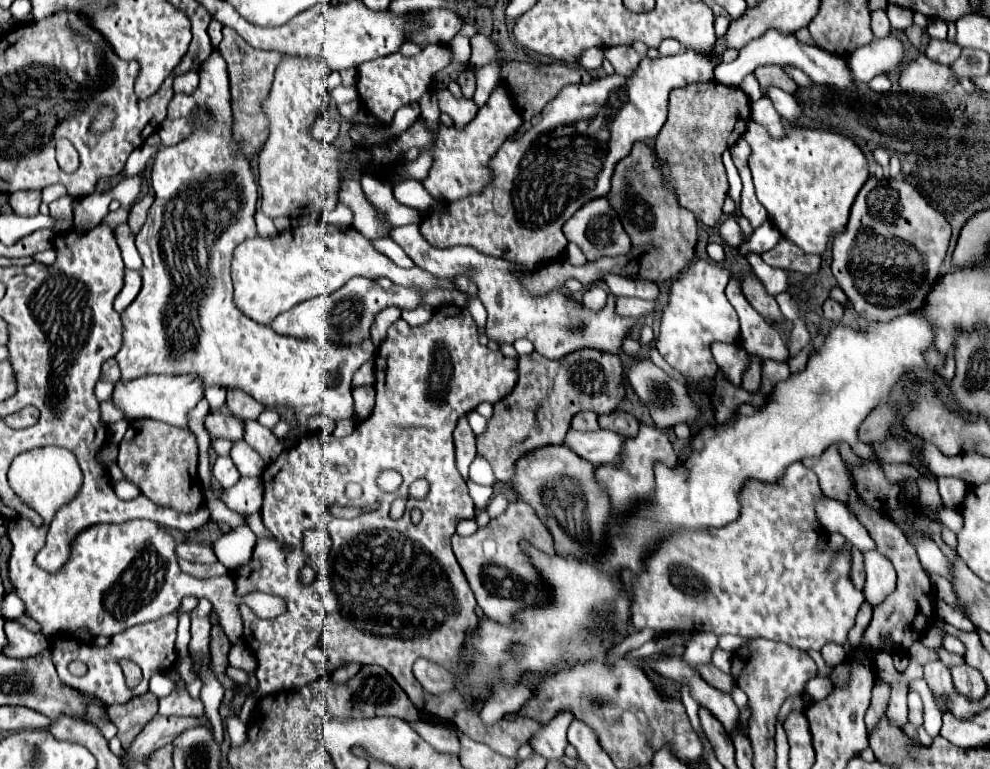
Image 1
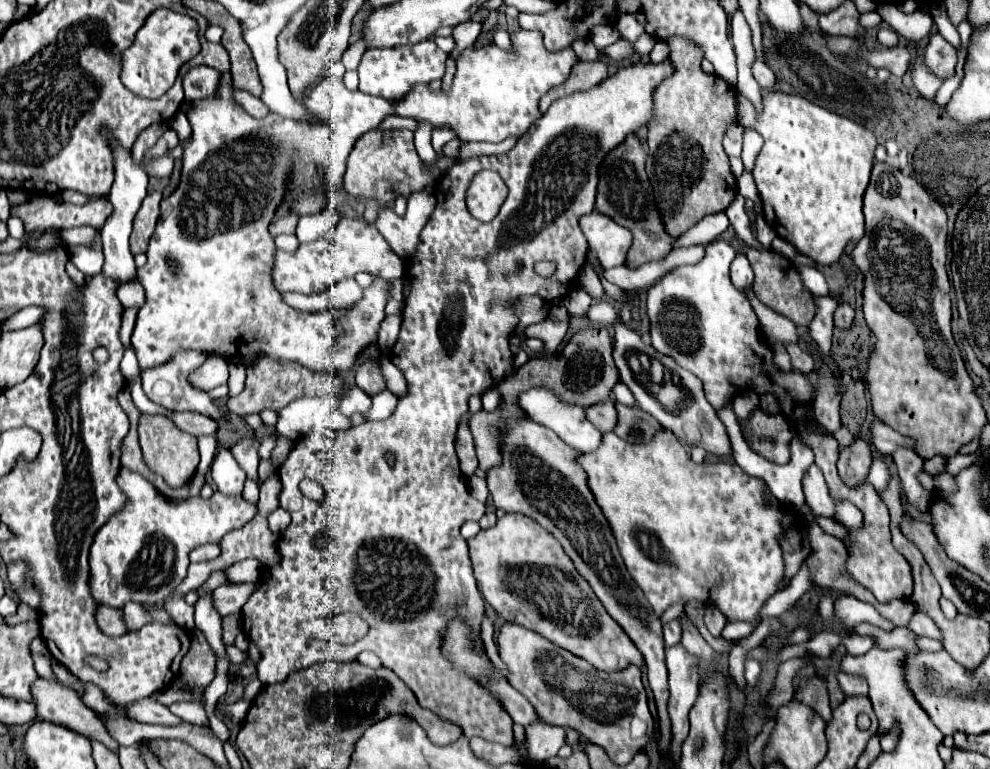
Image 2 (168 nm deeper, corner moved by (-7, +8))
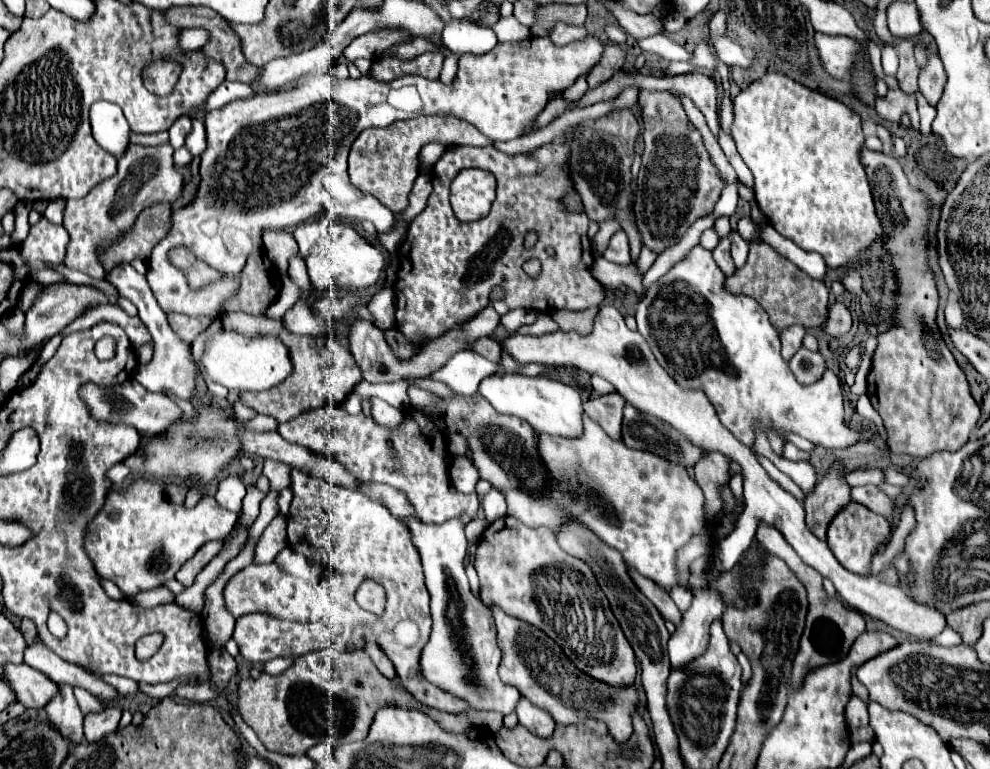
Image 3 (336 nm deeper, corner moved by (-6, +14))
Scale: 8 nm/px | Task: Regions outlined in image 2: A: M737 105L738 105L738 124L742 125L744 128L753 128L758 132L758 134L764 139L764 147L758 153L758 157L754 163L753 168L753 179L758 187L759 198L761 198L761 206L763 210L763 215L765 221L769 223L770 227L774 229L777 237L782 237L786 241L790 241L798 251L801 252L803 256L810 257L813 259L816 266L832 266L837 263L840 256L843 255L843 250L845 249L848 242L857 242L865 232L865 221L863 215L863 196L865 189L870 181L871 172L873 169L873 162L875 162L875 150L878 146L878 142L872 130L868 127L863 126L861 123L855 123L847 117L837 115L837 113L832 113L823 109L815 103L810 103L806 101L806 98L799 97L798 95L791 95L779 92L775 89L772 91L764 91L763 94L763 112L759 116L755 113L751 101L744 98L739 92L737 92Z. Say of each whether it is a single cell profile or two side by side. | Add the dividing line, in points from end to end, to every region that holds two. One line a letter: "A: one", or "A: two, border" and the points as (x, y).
A: one

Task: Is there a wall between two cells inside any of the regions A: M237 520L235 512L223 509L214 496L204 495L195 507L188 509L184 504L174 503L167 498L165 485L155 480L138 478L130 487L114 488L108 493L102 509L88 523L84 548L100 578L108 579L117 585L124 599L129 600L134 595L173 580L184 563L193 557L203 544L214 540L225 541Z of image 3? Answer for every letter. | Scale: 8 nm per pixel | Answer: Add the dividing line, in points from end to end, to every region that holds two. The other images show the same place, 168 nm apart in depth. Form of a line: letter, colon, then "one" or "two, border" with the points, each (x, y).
A: one

